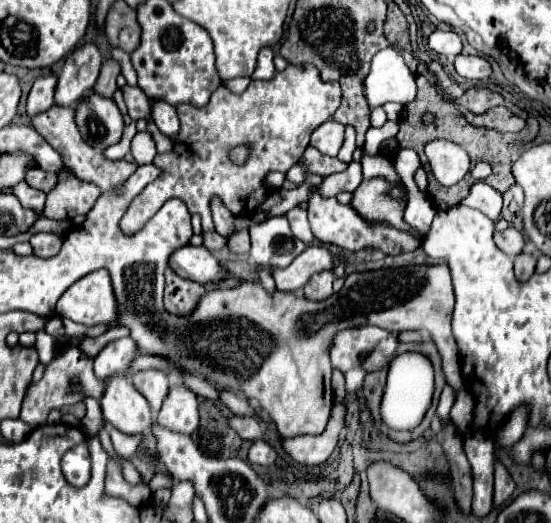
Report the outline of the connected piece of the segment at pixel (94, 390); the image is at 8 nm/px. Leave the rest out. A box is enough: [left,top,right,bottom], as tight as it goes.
[19,347,105,429]

